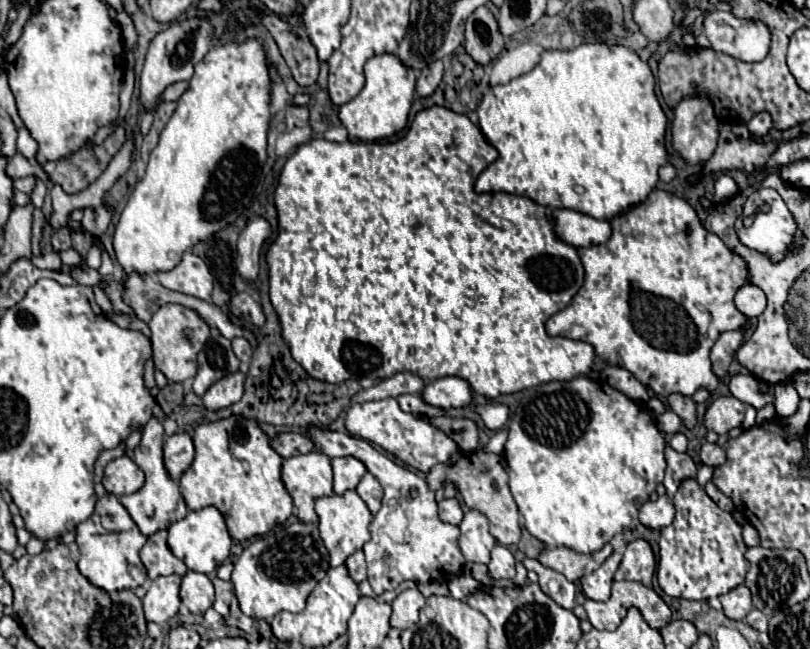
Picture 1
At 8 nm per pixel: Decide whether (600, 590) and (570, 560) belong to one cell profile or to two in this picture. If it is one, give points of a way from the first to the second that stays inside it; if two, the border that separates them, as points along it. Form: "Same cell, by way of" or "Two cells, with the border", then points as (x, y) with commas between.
Two cells, with the border (578, 583), (581, 576), (598, 569), (613, 552)

